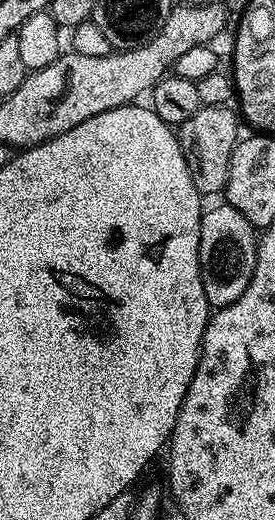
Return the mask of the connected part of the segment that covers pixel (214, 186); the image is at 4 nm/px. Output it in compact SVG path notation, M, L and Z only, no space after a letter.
M201 105L193 116L177 126L179 147L185 156L185 164L189 164L189 176L193 176L193 184L200 196L222 195L226 191L229 160L233 156L235 143L241 138L239 126L241 127L240 115L230 105Z

